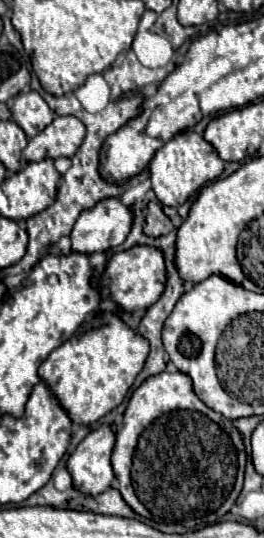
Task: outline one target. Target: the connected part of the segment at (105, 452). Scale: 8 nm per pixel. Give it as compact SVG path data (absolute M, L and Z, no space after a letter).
M101 425L91 431L67 459L67 471L73 477L73 487L85 495L99 495L113 483L111 451L115 435L111 427Z

